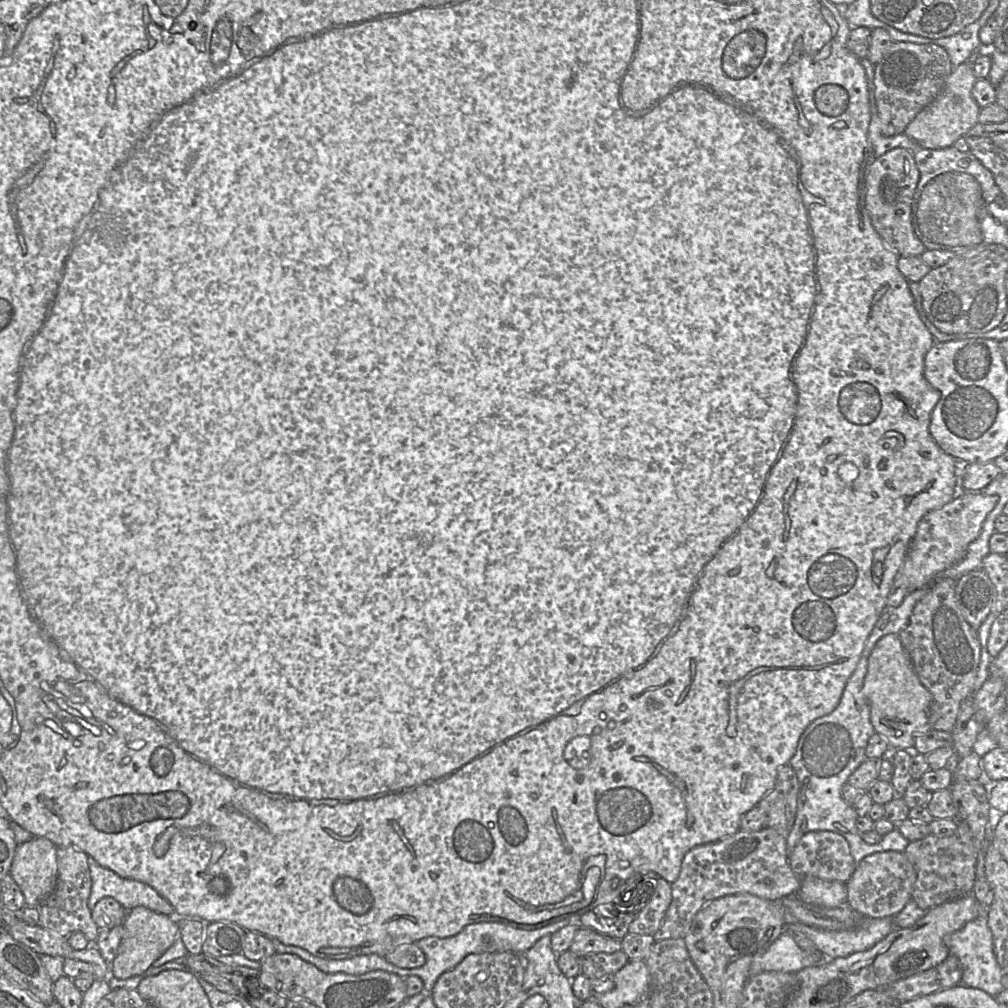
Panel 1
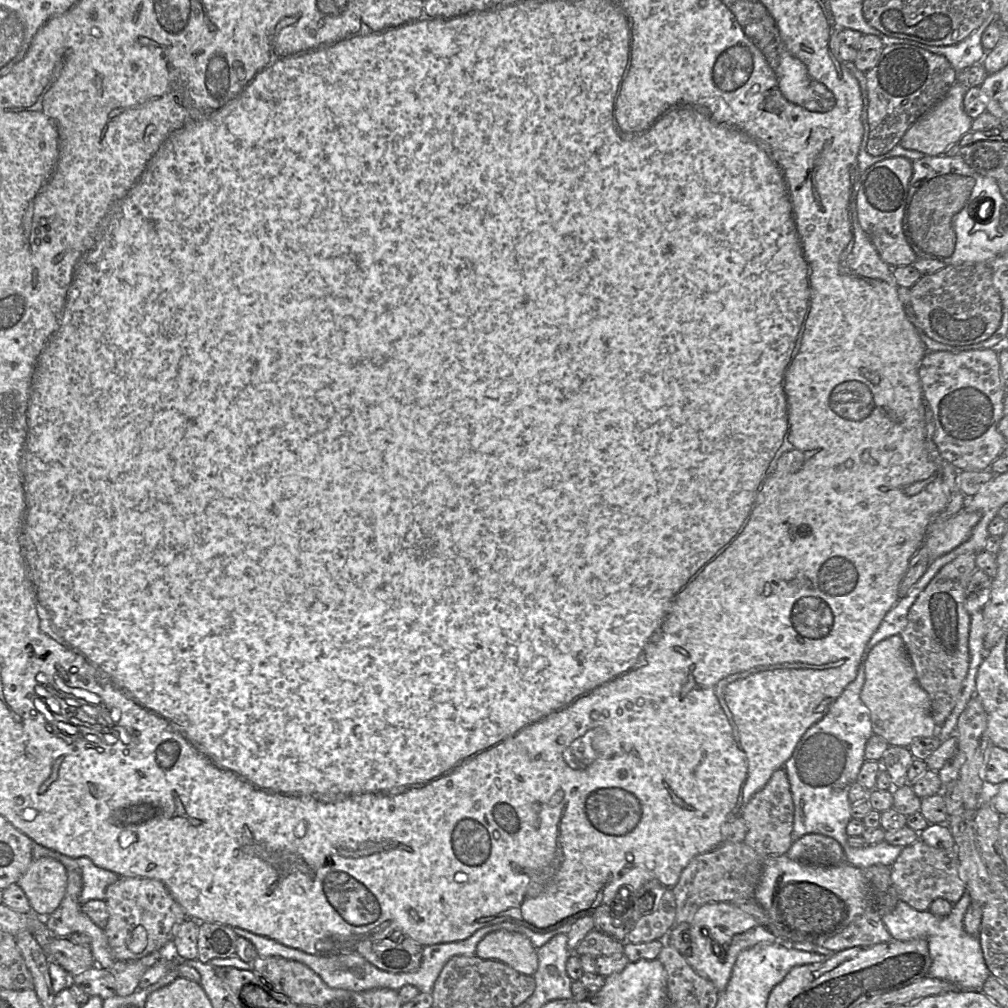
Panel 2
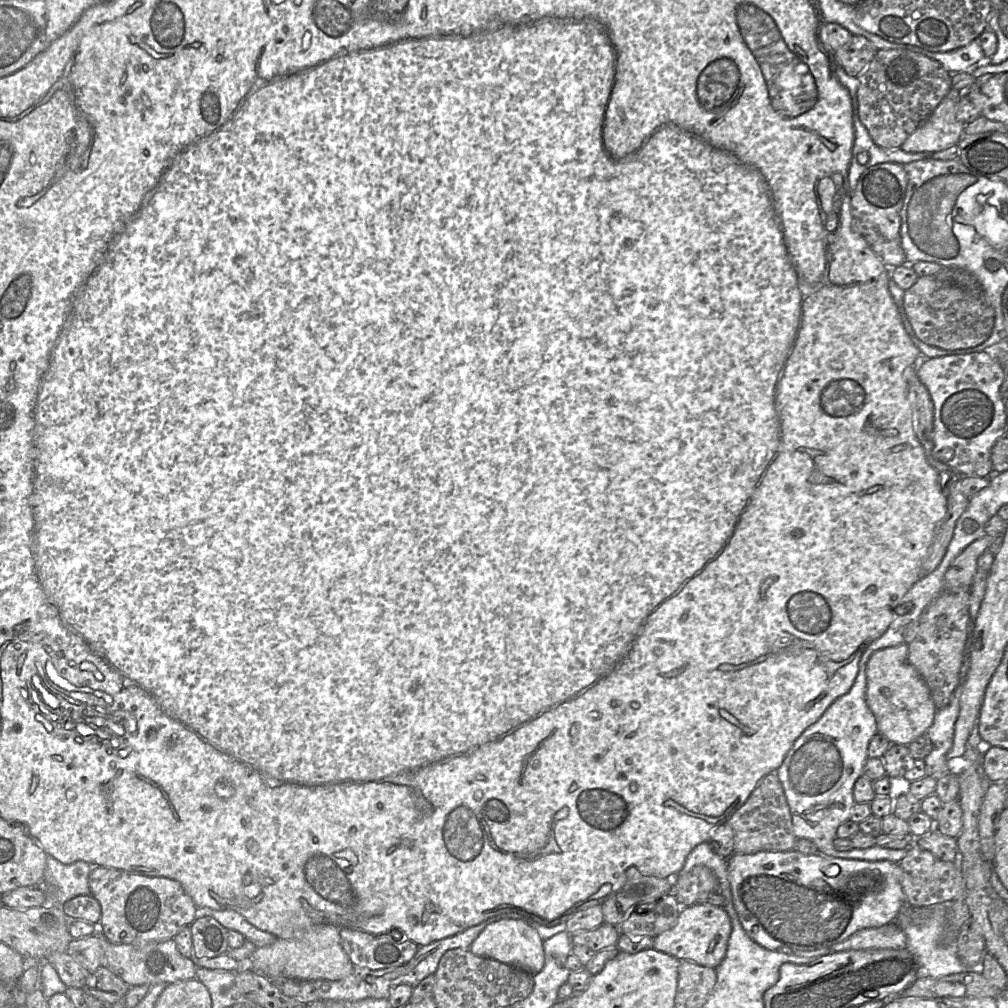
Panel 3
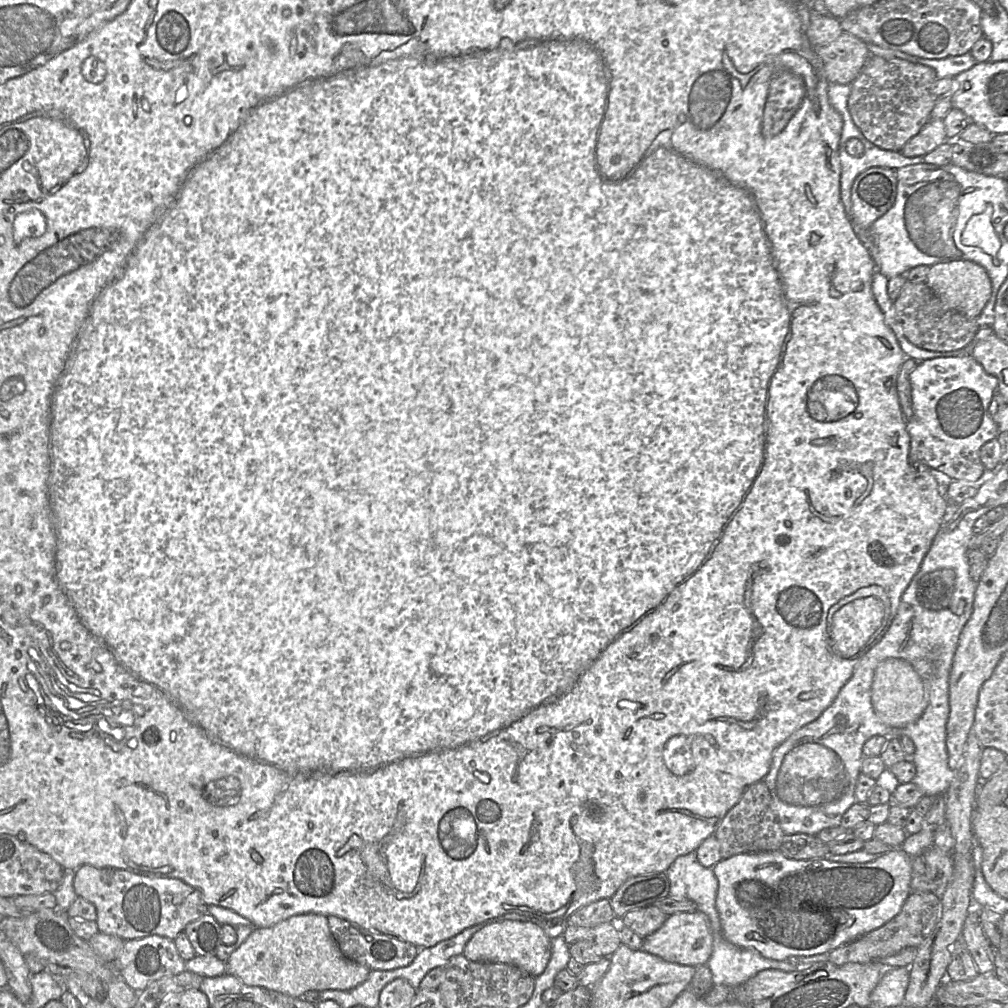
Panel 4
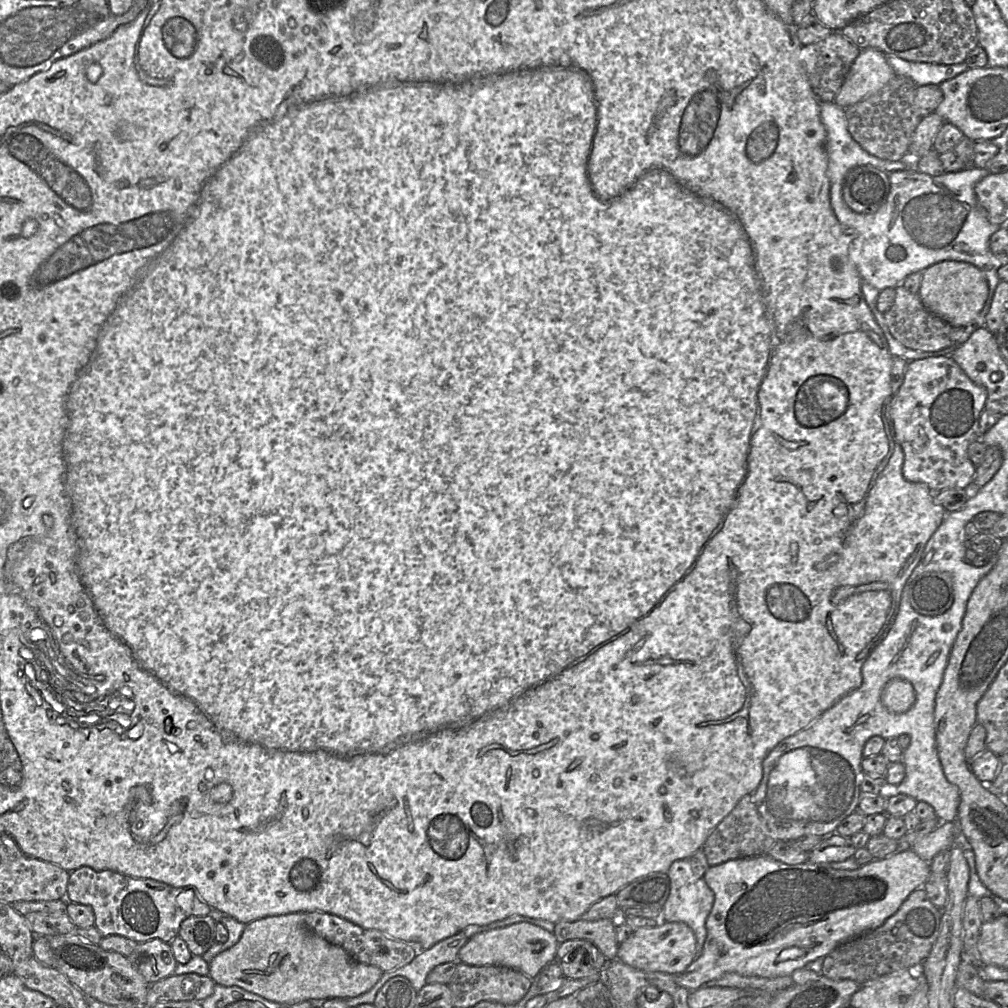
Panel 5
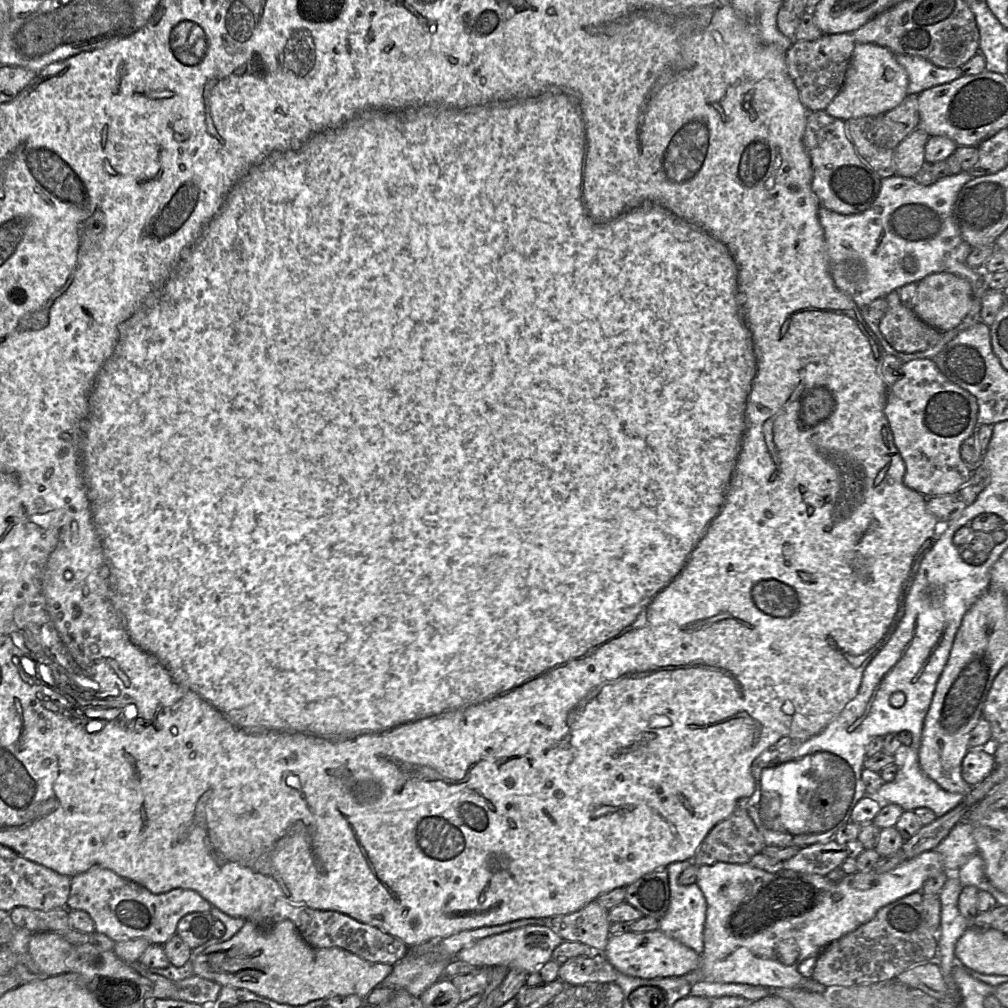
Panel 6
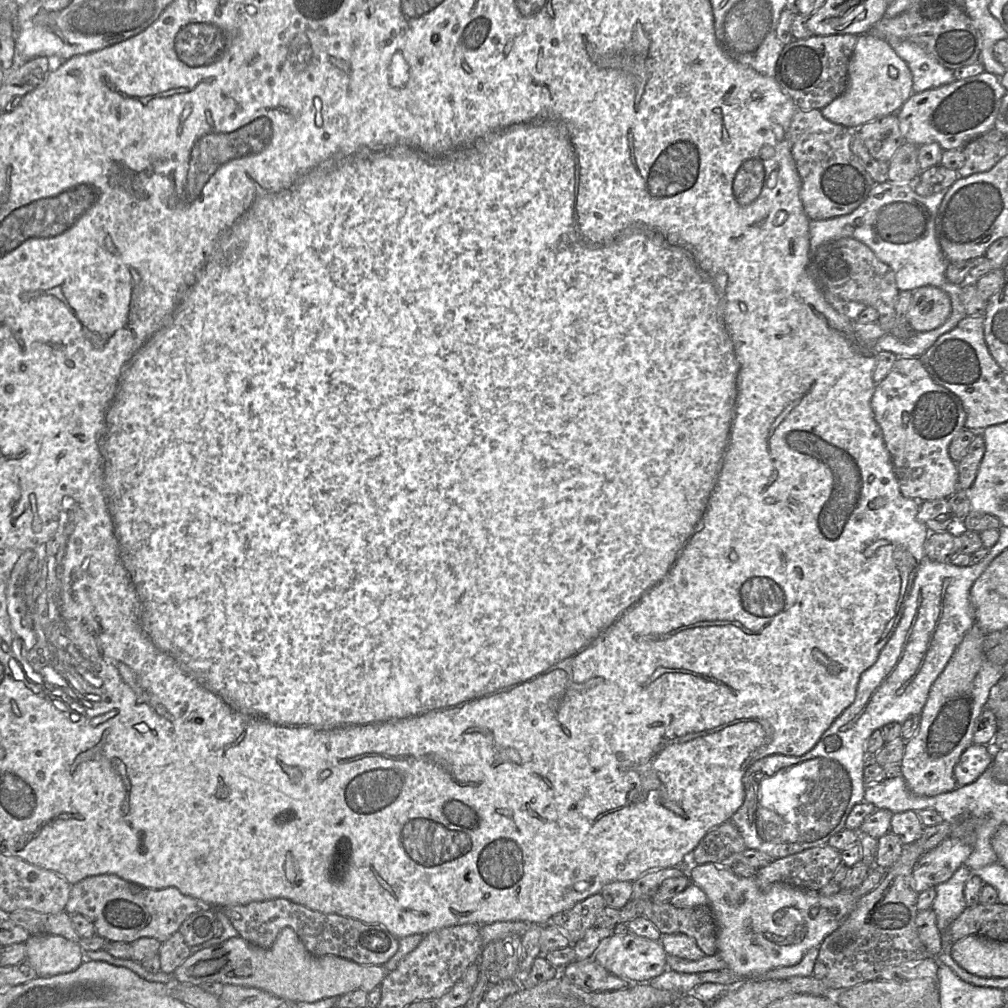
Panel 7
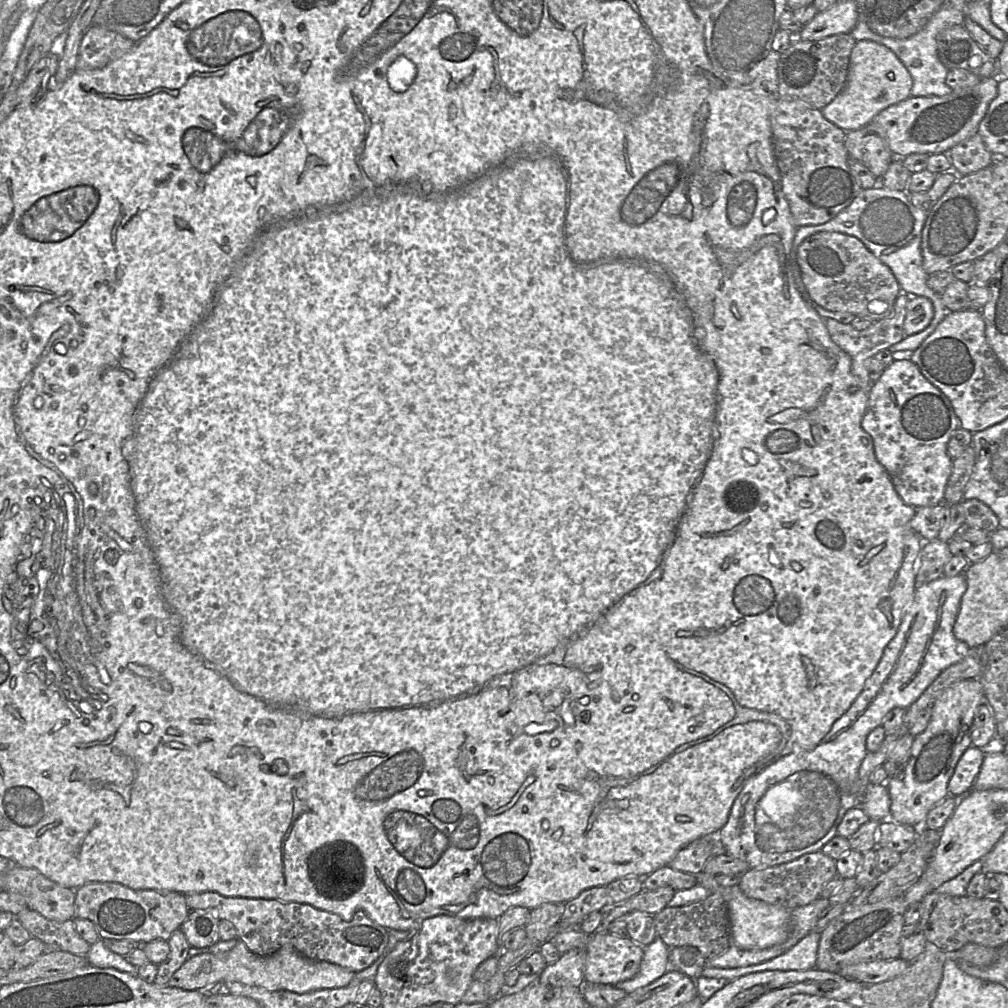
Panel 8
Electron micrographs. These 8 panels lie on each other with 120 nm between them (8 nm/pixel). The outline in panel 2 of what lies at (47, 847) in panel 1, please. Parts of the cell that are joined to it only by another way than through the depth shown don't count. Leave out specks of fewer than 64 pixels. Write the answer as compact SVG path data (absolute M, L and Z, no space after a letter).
M53 858L34 859L17 883L28 898L31 911L45 918L65 896L67 871Z

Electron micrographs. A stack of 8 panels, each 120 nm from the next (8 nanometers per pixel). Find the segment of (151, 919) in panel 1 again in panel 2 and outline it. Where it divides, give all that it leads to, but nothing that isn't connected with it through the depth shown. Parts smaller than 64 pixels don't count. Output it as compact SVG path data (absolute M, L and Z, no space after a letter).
M160 949L137 960L118 961L113 969L116 995L124 997L135 992L145 971L153 966L159 958L165 956L168 951L168 949Z

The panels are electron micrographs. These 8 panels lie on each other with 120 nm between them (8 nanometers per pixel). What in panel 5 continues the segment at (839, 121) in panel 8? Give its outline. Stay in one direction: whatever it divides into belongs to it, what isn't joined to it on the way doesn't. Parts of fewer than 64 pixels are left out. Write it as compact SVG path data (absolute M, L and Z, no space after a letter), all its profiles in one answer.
M873 48L862 49L834 102L845 109L879 92L895 75L883 52Z

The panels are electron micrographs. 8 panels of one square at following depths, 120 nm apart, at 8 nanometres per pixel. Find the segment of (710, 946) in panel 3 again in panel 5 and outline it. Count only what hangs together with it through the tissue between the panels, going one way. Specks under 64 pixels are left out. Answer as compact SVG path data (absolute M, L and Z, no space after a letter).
M660 922L653 928L640 928L619 944L617 960L646 972L679 974L697 958L697 942L693 930L683 922Z

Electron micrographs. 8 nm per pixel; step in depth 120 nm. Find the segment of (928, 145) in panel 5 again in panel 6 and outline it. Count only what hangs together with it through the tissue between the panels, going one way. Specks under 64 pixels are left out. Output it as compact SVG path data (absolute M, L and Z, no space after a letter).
M920 127L914 129L894 149L895 174L913 178L926 163L924 150L929 139L927 132Z

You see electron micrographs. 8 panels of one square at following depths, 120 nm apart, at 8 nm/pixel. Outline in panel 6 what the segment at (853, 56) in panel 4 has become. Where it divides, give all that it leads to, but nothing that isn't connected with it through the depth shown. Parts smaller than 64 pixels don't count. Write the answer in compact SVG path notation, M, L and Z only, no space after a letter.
M852 33L823 34L816 40L794 41L785 54L789 76L809 111L825 110L841 90L855 47Z

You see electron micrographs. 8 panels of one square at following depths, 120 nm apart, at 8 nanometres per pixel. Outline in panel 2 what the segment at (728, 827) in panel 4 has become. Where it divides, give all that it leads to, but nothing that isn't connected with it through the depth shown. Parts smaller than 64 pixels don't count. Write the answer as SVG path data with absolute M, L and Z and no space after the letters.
M779 768L772 774L766 785L751 797L740 816L747 827L743 840L746 845L753 848L764 859L786 854L793 843L794 803L784 768Z

